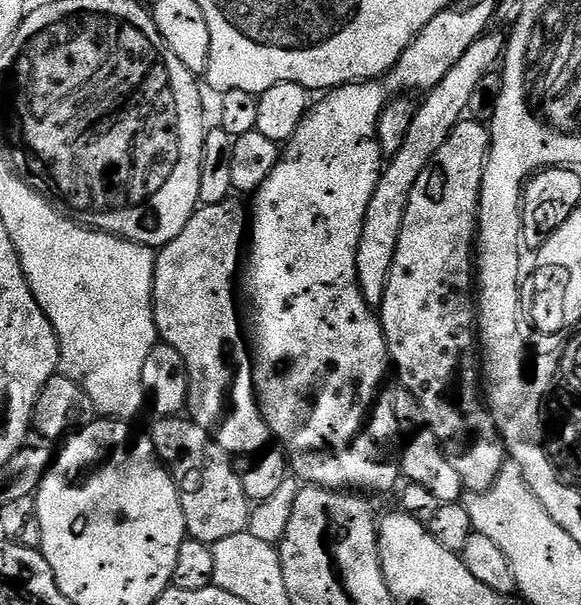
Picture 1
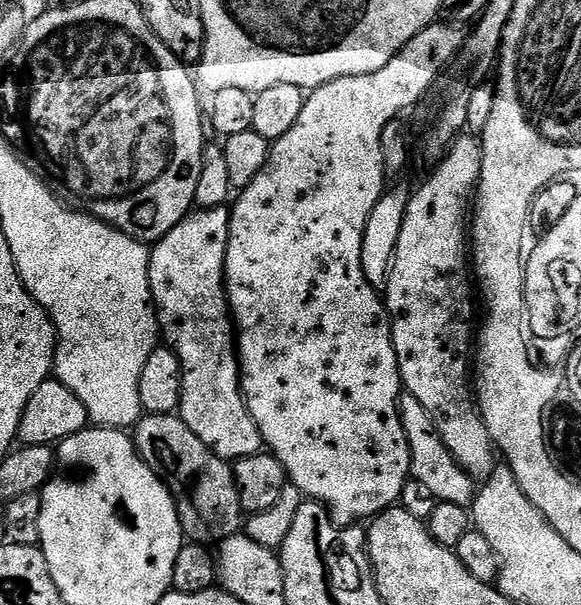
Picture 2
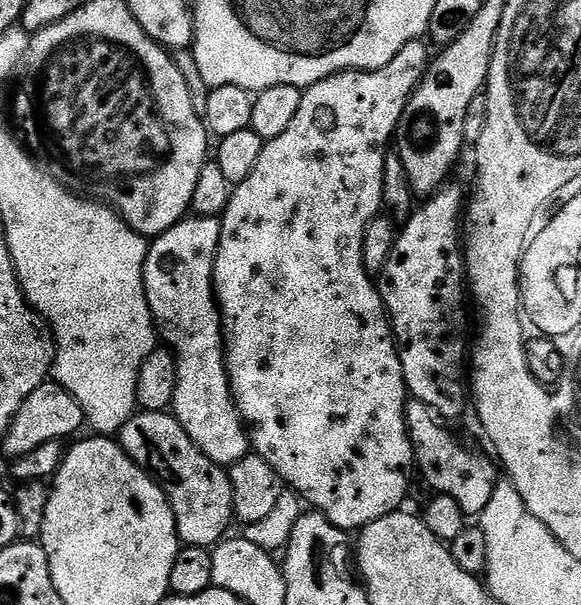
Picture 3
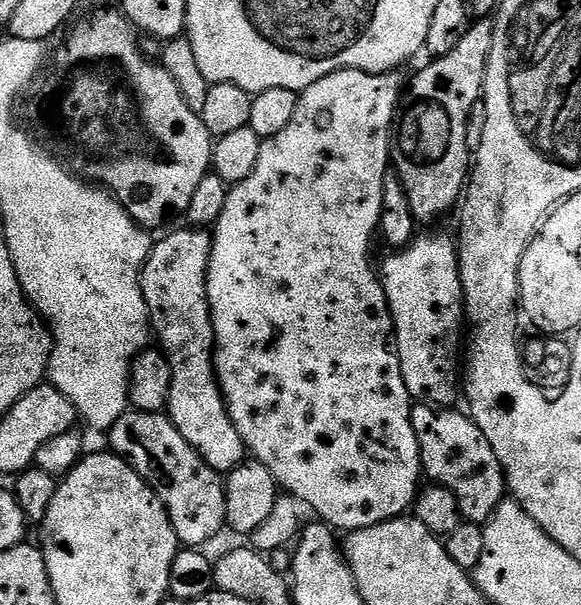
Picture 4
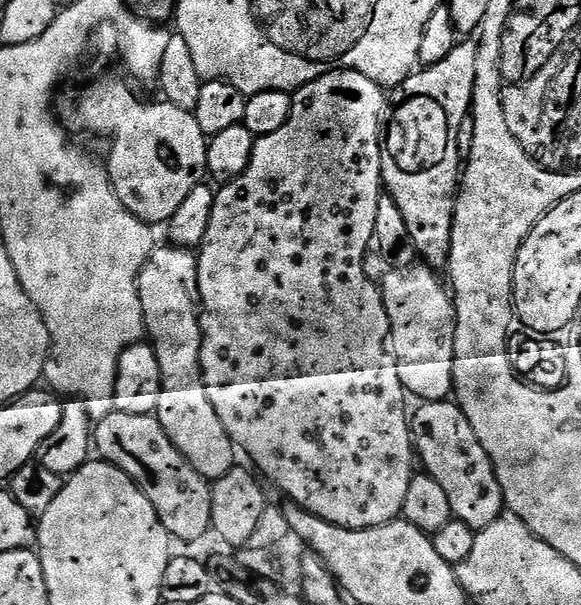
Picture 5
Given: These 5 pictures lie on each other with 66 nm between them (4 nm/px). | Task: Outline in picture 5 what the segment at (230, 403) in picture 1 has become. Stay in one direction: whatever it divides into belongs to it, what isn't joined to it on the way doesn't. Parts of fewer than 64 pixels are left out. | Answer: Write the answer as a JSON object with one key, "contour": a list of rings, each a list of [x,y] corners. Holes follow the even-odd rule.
{"contour":[[[153,247],[140,271],[140,297],[144,326],[152,349],[158,354],[162,378],[162,398],[155,415],[166,434],[182,454],[210,482],[229,474],[237,467],[238,449],[222,424],[208,388],[202,379],[200,355],[204,331],[200,325],[202,305],[198,286],[198,256],[193,249]]]}

